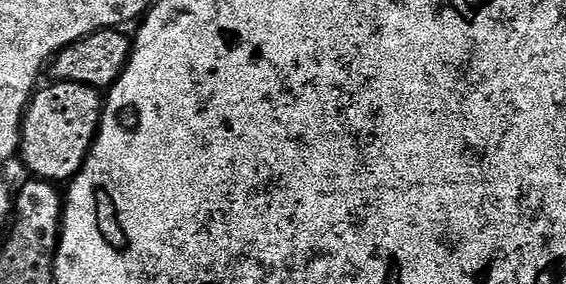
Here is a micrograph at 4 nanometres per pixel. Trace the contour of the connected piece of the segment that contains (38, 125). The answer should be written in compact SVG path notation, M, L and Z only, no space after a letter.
M50 81L48 85L42 85L29 99L29 107L21 119L19 158L25 161L34 179L65 184L79 173L89 149L97 139L97 129L101 127L103 94L87 84Z

